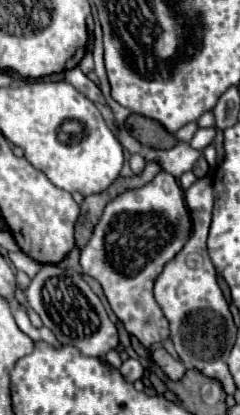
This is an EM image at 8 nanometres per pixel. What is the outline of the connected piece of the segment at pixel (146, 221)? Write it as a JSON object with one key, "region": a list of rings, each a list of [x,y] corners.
{"region":[[[160,171],[148,185],[112,199],[104,207],[88,245],[82,249],[82,271],[102,285],[116,317],[146,349],[170,337],[168,321],[154,299],[154,283],[166,263],[182,251],[190,229],[192,217],[178,181],[170,173]]]}

